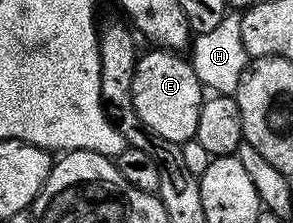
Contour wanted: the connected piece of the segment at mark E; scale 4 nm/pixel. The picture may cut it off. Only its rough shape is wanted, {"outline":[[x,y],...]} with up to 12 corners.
{"outline":[[154,47],[137,57],[135,114],[183,145],[199,126],[192,63]]}

